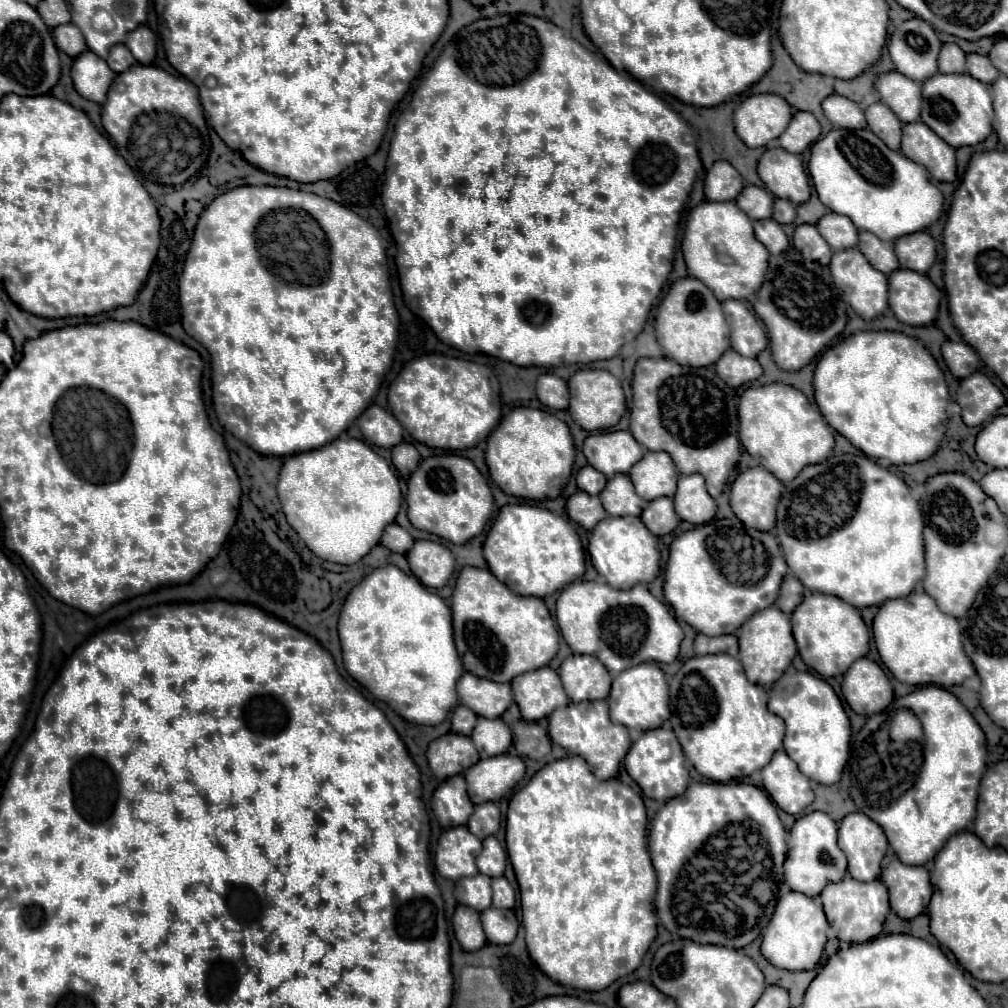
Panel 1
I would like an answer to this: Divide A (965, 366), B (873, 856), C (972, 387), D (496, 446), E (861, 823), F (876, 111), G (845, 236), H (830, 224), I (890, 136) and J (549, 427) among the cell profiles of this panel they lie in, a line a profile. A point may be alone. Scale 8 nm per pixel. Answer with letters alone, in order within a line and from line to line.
A
B E
C
D J
F I
G H

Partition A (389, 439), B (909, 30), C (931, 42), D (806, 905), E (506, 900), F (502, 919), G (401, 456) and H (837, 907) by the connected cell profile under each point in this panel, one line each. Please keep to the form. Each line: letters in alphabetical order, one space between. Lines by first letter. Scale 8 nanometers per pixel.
A
B C
D
E
F
G
H

